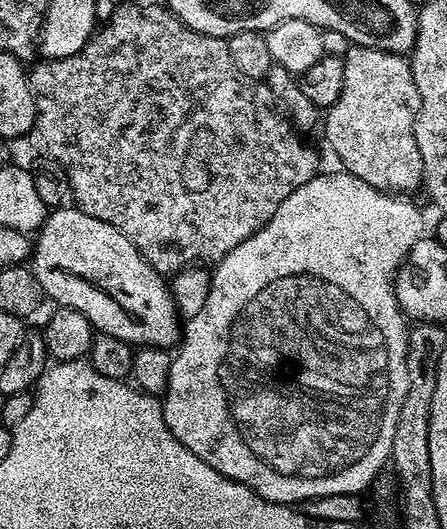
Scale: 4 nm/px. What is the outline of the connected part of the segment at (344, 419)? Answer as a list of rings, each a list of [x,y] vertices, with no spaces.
[[[344,171],[324,173],[322,172],[307,183],[303,183],[303,187],[291,191],[291,195],[287,195],[287,199],[283,199],[283,203],[279,203],[275,215],[271,215],[271,219],[262,229],[255,231],[255,235],[251,235],[243,243],[239,243],[239,247],[235,247],[228,255],[216,262],[209,279],[207,303],[203,307],[203,311],[199,315],[188,318],[187,324],[184,326],[179,348],[173,353],[173,362],[169,372],[169,385],[165,388],[163,394],[163,408],[167,427],[171,431],[171,435],[175,435],[175,439],[179,439],[179,443],[183,443],[183,447],[187,447],[187,451],[199,455],[199,459],[203,459],[203,463],[215,467],[215,471],[219,471],[219,475],[223,475],[232,481],[243,483],[263,499],[274,501],[280,505],[304,503],[323,495],[364,494],[364,489],[368,490],[373,482],[381,476],[386,466],[390,464],[393,456],[395,423],[399,423],[399,407],[403,407],[403,395],[407,395],[407,347],[409,346],[409,334],[407,332],[407,318],[402,313],[401,304],[397,301],[397,296],[393,290],[393,279],[397,270],[401,268],[402,263],[405,261],[405,257],[411,251],[411,247],[422,236],[421,213],[409,202],[410,198],[408,196],[394,195],[388,191],[376,189],[367,183],[363,183],[363,179],[353,177]]]

